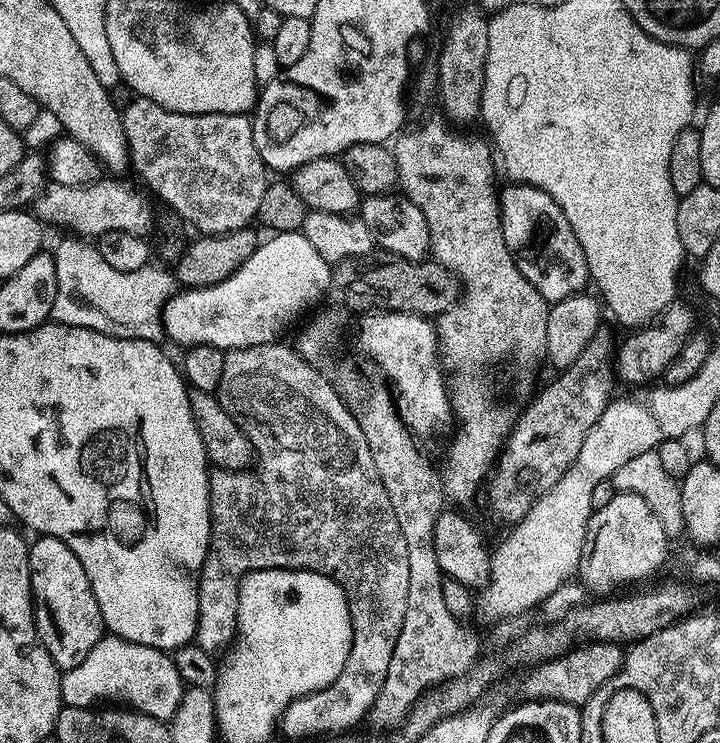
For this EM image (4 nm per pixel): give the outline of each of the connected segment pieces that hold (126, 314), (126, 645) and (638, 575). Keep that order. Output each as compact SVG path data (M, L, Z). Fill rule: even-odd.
M78 236L69 237L62 239L52 254L58 291L51 319L55 323L92 329L112 337L159 343L165 337L165 303L178 290L175 275L155 264L134 271L117 270L106 262L97 245Z
M105 634L78 662L60 677L60 703L69 708L90 708L99 705L99 700L113 700L113 705L150 714L150 718L168 722L176 715L182 702L186 685L178 674L175 659L165 649L146 646L124 640L121 636Z
M616 492L610 502L593 511L588 523L584 559L580 561L579 579L596 594L606 594L610 588L632 584L658 571L668 556L670 538L662 530L662 522L636 492Z

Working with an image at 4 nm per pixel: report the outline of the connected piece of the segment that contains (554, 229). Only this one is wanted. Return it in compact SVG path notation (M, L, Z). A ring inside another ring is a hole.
M508 182L505 188L503 185L498 199L506 246L510 246L518 270L526 274L526 282L530 282L530 286L549 302L583 293L587 289L584 287L590 284L586 254L582 254L582 242L578 242L558 202L533 184L519 182Z

